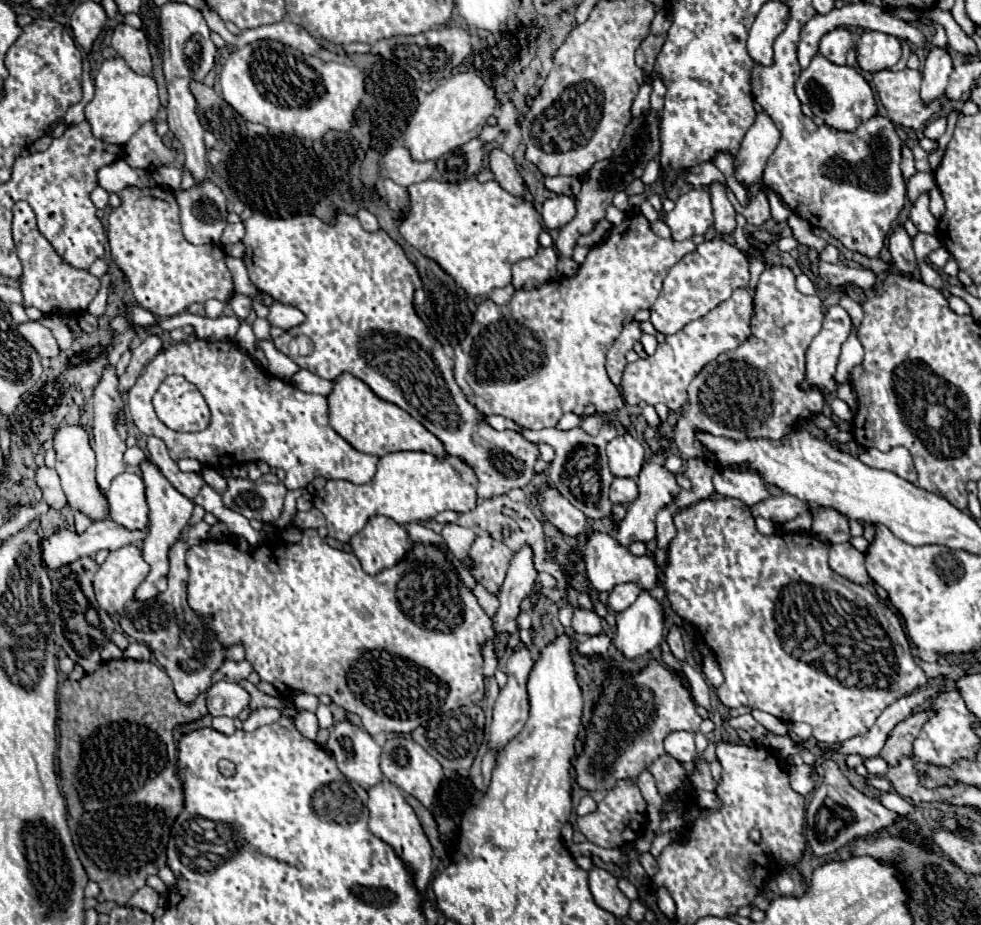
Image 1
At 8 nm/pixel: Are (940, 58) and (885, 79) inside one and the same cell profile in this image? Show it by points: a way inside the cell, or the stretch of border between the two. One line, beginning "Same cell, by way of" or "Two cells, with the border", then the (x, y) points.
Two cells, with the border (920, 70), (922, 73), (921, 101), (925, 105), (932, 105), (936, 100), (945, 95)

